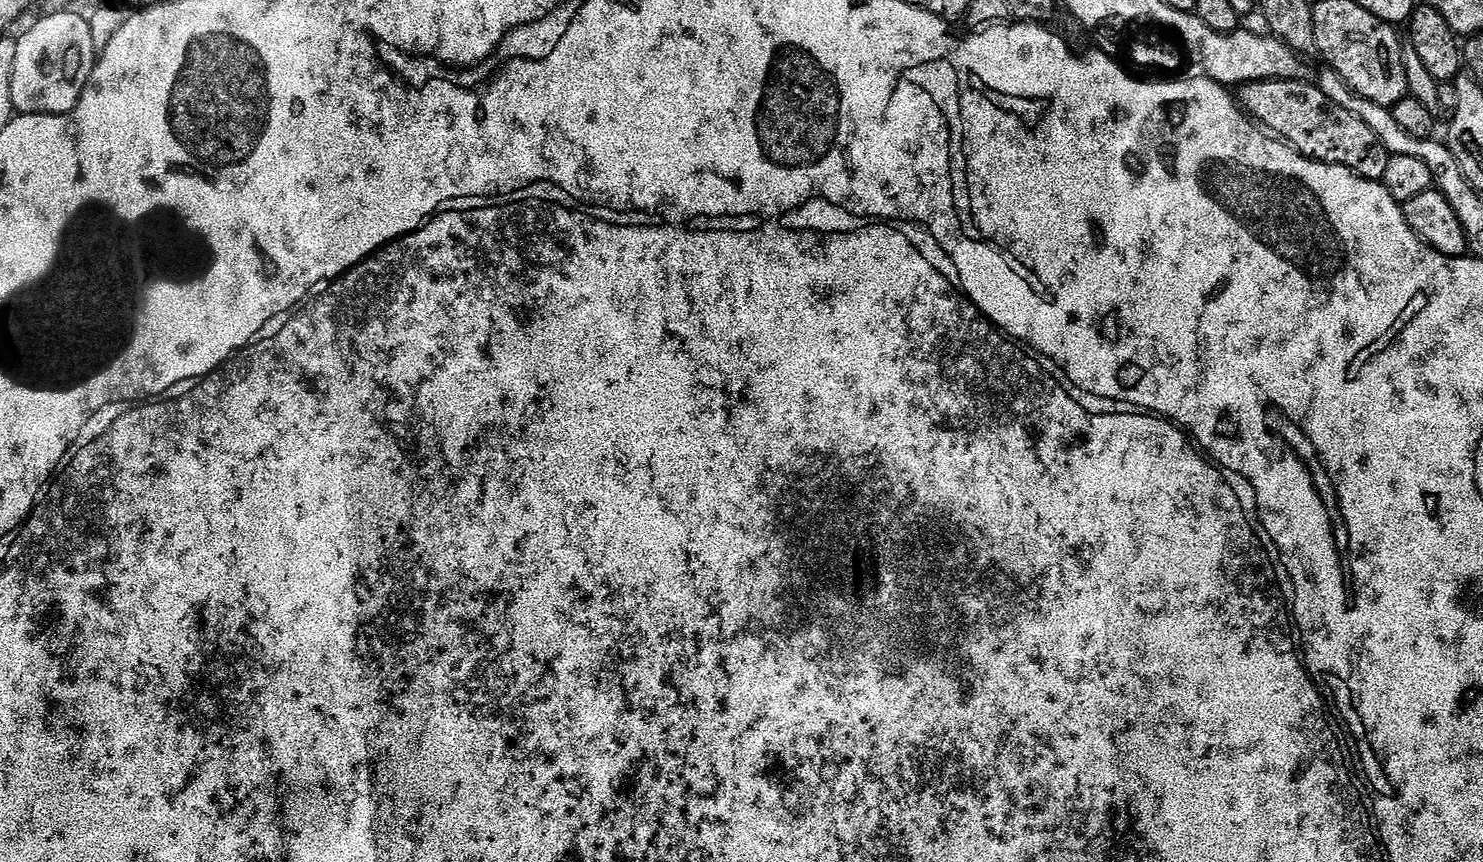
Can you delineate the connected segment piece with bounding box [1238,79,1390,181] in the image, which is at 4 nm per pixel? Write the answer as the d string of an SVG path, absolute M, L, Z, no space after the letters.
M1259 80L1239 89L1238 103L1257 124L1289 143L1297 152L1323 164L1349 168L1367 180L1383 181L1390 153L1362 118L1338 106L1315 84L1298 80Z

